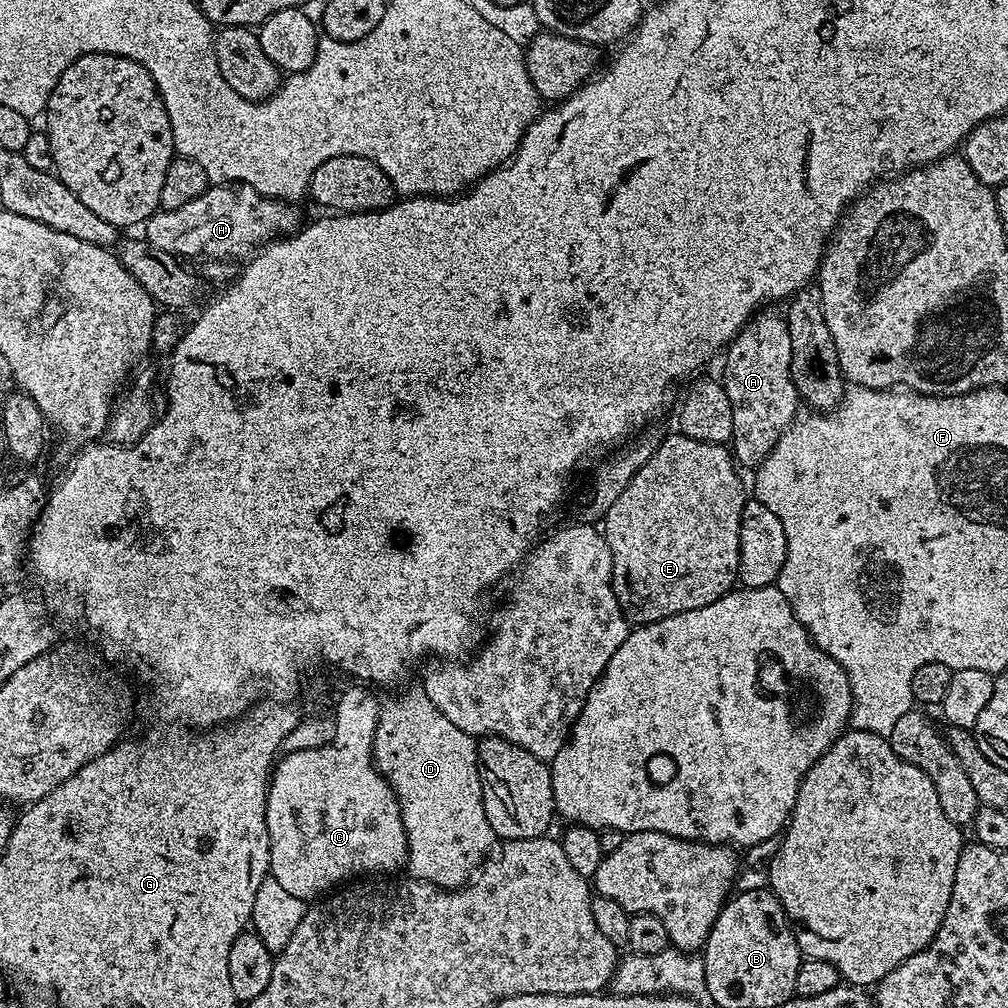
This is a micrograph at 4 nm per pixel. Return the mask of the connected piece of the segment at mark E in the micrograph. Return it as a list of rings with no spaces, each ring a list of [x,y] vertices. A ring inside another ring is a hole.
[[[681,434],[668,436],[664,441],[657,443],[646,461],[610,507],[608,513],[602,519],[602,531],[606,542],[610,546],[612,555],[612,585],[614,594],[618,598],[620,608],[633,625],[653,624],[656,620],[670,618],[674,614],[682,614],[686,610],[698,610],[702,606],[710,606],[710,602],[721,600],[728,592],[733,591],[740,575],[740,523],[742,522],[742,510],[746,503],[744,496],[744,484],[740,481],[741,473],[737,471],[738,465],[729,449],[723,444],[711,444],[710,442],[696,441],[694,438]]]

